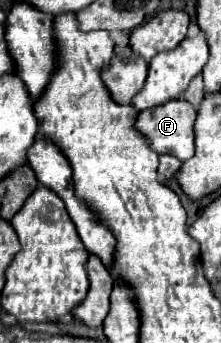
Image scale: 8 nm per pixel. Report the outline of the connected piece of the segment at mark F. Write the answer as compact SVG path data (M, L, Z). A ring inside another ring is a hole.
M180 98L180 100L170 100L162 106L140 112L134 126L136 126L136 130L140 130L142 136L148 138L150 148L156 154L172 154L184 162L194 156L194 130L192 130L194 120L196 120L196 108L190 102Z

